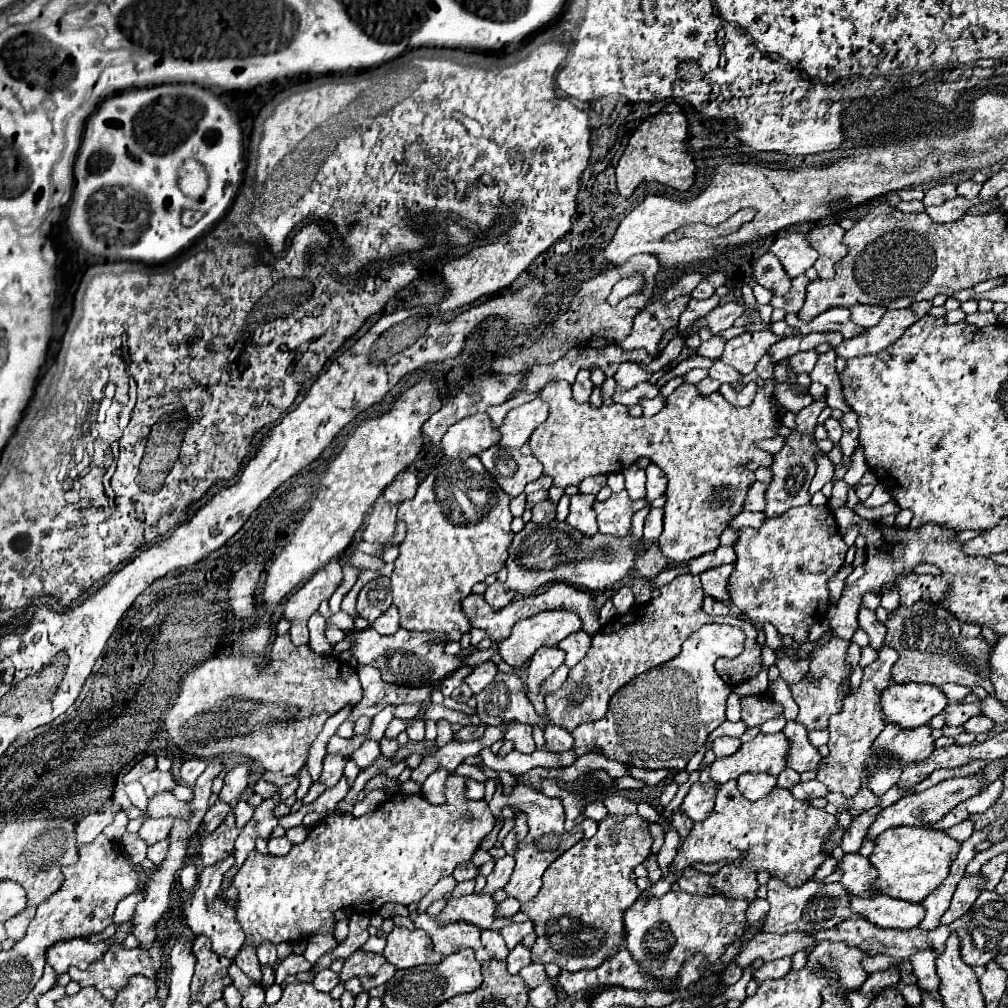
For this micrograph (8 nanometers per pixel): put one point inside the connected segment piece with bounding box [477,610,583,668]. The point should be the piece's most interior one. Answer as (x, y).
(546, 629)

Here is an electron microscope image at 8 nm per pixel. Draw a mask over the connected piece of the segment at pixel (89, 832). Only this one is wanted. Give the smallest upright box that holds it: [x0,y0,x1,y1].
[77,808,115,848]

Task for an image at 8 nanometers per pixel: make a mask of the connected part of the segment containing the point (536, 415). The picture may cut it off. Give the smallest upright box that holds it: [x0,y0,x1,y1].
[499,398,547,448]

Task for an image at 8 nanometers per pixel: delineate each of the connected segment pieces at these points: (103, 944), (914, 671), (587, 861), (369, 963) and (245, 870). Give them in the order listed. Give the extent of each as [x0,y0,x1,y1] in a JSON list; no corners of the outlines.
[[47,938,113,974],[885,602,993,694],[521,816,651,972],[339,950,395,990],[233,774,495,946]]

